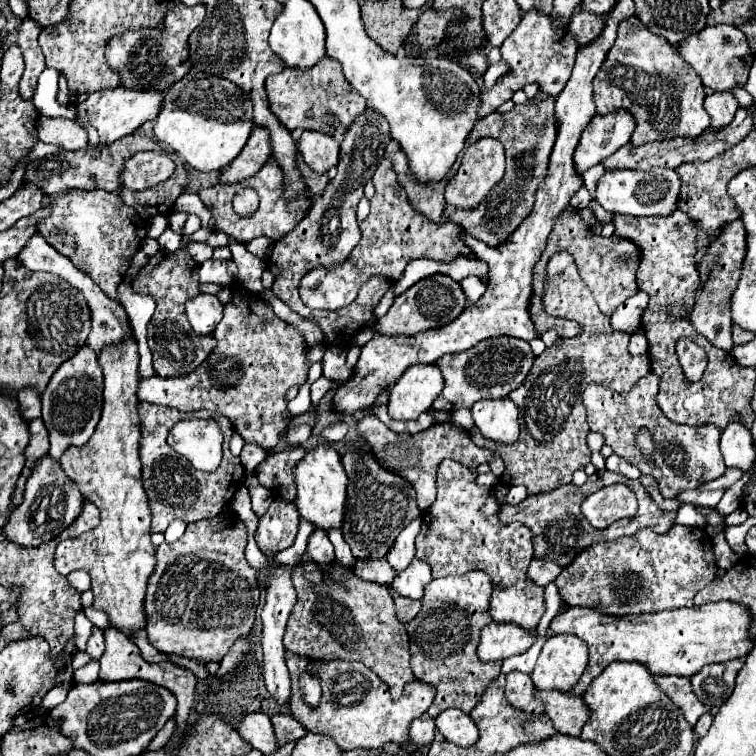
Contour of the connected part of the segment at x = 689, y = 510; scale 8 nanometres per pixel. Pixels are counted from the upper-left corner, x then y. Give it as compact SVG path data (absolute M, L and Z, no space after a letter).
M687 505L685 509L679 509L677 511L677 519L675 519L677 523L683 523L683 525L699 525L699 527L705 527L707 525L707 521L705 521L705 517L701 515L701 513L697 513L691 505Z

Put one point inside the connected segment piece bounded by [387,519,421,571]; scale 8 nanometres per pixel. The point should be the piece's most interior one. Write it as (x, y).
(402, 551)

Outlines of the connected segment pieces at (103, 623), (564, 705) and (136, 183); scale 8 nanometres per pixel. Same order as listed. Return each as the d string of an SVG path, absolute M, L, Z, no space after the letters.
M85 607L83 611L85 611L85 615L89 617L89 621L91 621L95 627L99 627L99 629L105 629L105 627L109 627L107 615L105 615L103 611L99 611L99 609L95 609L95 607Z
M537 691L535 699L545 705L545 713L553 721L553 727L563 735L579 735L583 723L587 721L587 707L583 699L571 693Z
M143 151L143 153L135 153L125 163L121 181L125 187L141 191L165 181L165 177L171 177L173 171L175 171L173 159L155 151Z

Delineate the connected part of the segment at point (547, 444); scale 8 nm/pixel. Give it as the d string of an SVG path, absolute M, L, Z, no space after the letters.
M565 251L555 253L547 263L543 307L551 316L579 321L581 333L571 339L559 339L553 347L547 347L539 357L535 357L525 381L509 393L509 399L519 407L521 417L521 435L517 443L493 443L475 427L471 429L471 439L477 447L485 447L501 455L505 463L501 481L507 487L525 485L529 495L571 483L573 471L583 469L591 461L591 453L585 443L589 425L581 401L585 387L589 383L597 383L601 387L625 393L639 377L651 371L649 357L631 355L627 351L631 335L611 327L609 317L597 309L591 291L583 285L573 257Z

